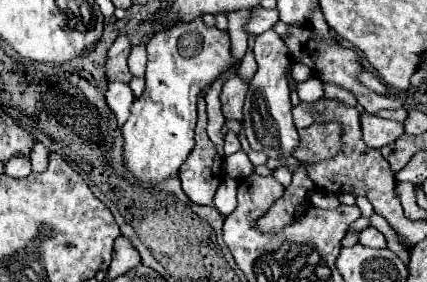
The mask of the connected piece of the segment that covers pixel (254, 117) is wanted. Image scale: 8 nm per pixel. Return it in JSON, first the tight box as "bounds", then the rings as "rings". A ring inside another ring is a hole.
{"bounds":[243,30,299,160],"rings":[[[267,30],[257,36],[255,40],[255,60],[257,60],[257,71],[251,78],[251,86],[245,98],[243,106],[243,122],[247,132],[247,142],[251,150],[263,152],[269,158],[287,160],[293,158],[295,148],[299,146],[299,134],[291,120],[291,100],[289,100],[289,86],[285,80],[285,70],[289,68],[289,58],[285,52],[285,44],[279,34],[273,30]]]}

